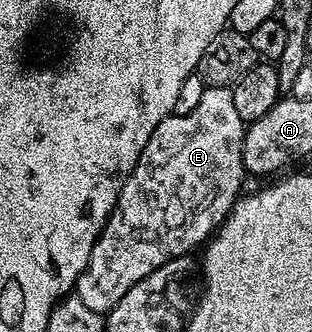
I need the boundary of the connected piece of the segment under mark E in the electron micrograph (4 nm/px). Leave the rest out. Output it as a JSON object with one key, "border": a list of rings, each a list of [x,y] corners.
{"border":[[[206,85],[203,96],[193,111],[187,112],[187,116],[179,116],[172,113],[169,117],[164,118],[159,124],[159,128],[155,128],[155,132],[151,132],[151,140],[147,140],[147,148],[143,148],[143,152],[139,156],[133,173],[125,178],[121,195],[117,201],[117,207],[113,209],[113,214],[107,220],[103,232],[95,240],[95,248],[91,248],[91,260],[87,260],[87,268],[82,272],[77,281],[75,296],[79,300],[83,300],[83,304],[87,304],[87,308],[91,308],[102,316],[108,314],[111,308],[115,308],[115,304],[119,304],[119,300],[123,300],[123,296],[127,296],[127,292],[131,292],[131,288],[135,288],[135,284],[139,284],[139,280],[151,276],[160,266],[165,266],[168,262],[181,260],[184,254],[191,253],[197,245],[198,249],[202,244],[209,241],[217,227],[225,221],[225,218],[231,212],[231,208],[236,204],[237,199],[242,197],[243,194],[241,181],[247,178],[247,171],[243,160],[246,127],[247,123],[241,119],[238,110],[235,109],[235,96],[232,89],[227,86]]]}

